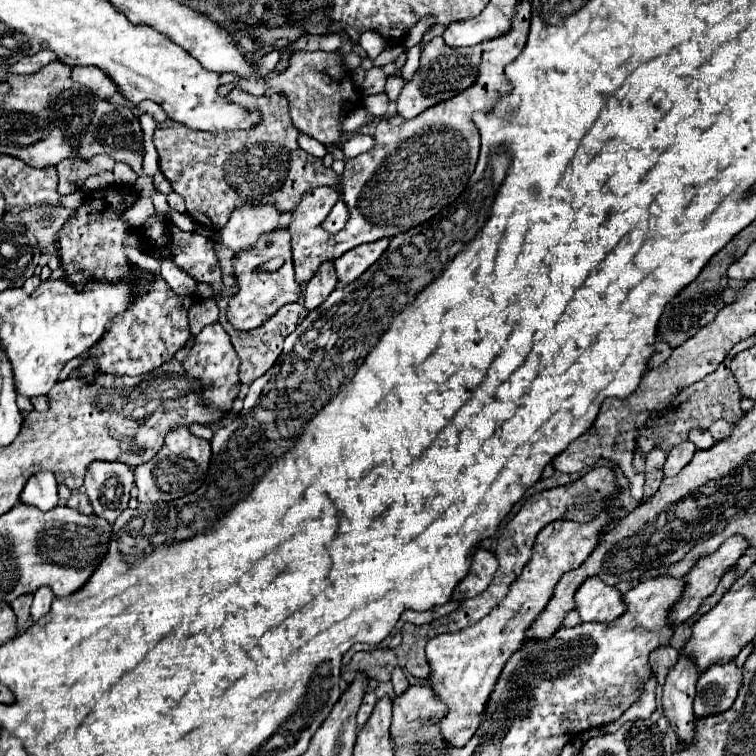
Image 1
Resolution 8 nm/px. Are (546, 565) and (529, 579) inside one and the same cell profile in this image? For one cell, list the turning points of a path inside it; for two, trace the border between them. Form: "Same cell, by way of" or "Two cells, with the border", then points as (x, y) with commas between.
Same cell, by way of (538, 573)

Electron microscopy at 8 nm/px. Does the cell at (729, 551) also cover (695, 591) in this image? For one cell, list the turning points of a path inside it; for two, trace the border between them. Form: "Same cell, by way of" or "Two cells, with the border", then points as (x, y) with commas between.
Same cell, by way of (708, 570)

